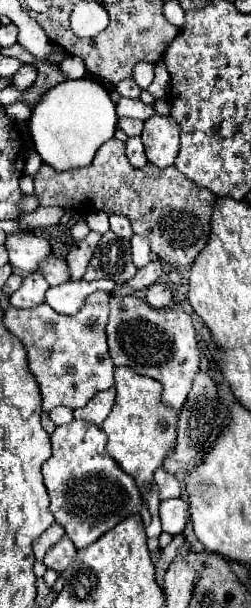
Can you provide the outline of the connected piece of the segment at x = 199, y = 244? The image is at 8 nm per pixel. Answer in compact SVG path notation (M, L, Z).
M119 139L103 143L95 153L93 163L87 167L57 173L43 163L33 177L33 183L33 195L39 199L39 205L55 205L63 209L87 209L89 205L107 215L125 215L131 221L133 231L149 239L151 251L175 267L191 265L205 247L211 231L211 211L217 199L211 191L195 185L173 165L165 169L151 163L141 169L131 167L125 155L125 143Z

